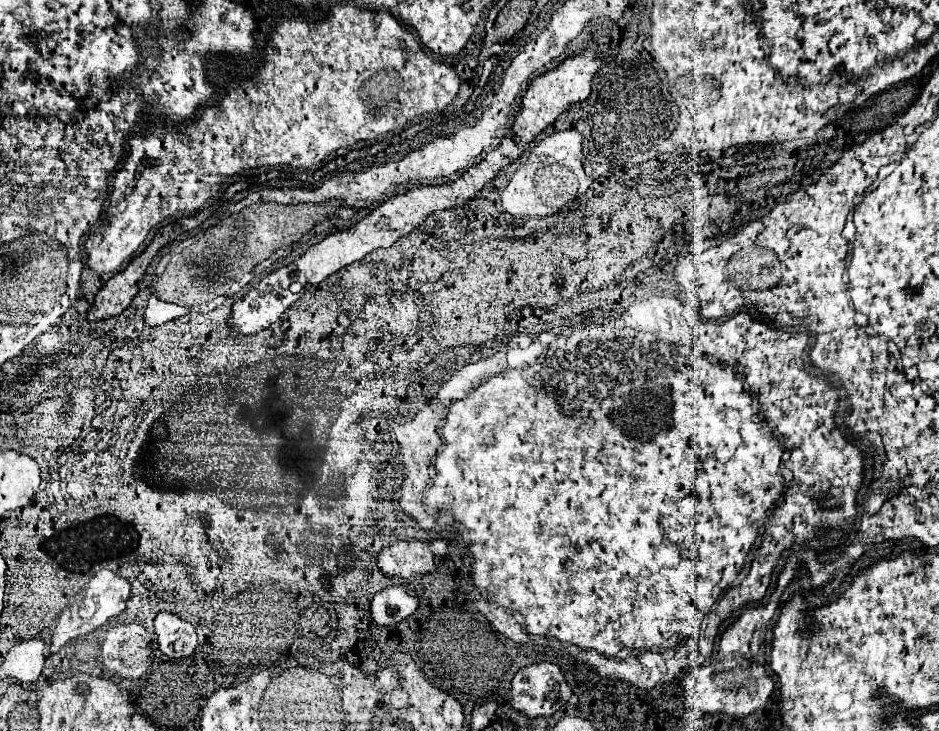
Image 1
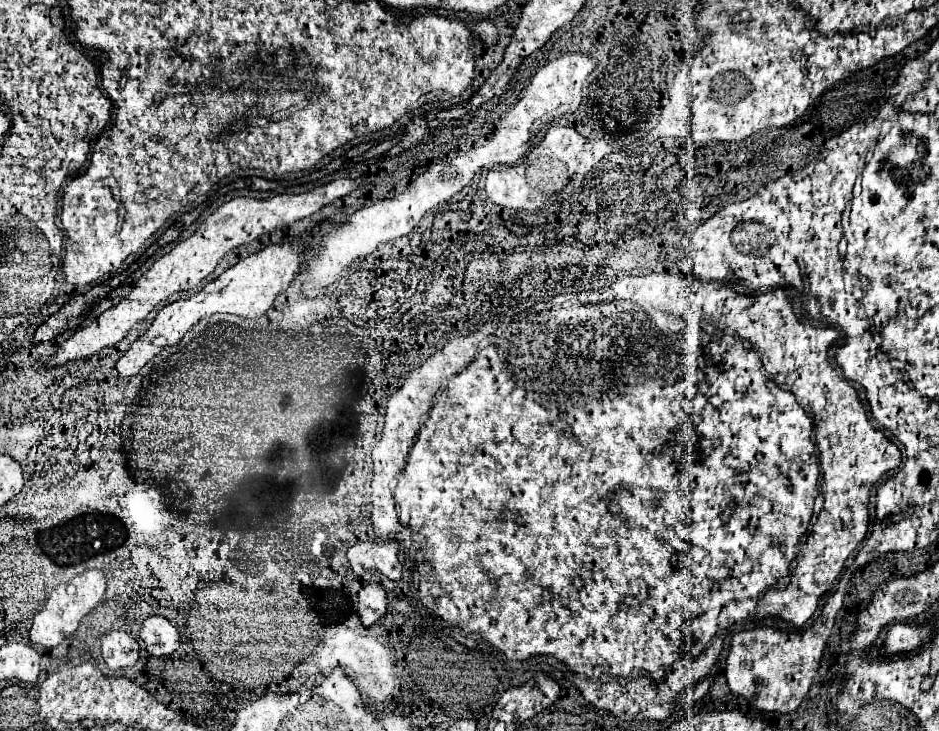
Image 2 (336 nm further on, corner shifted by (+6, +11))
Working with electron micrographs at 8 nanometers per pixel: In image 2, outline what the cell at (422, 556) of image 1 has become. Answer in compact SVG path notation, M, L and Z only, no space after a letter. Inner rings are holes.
M357 543L347 551L347 561L351 569L361 575L363 571L379 571L391 581L401 579L401 563L397 559L399 543Z

